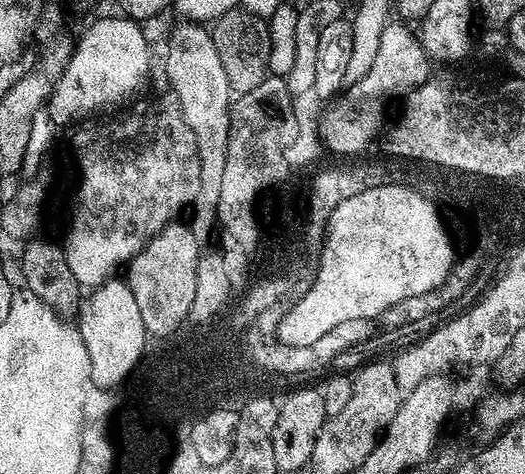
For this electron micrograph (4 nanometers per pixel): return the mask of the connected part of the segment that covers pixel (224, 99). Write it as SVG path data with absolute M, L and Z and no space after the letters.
M181 24L173 34L173 43L169 46L169 59L165 62L165 74L169 77L171 93L179 100L183 108L183 116L191 128L191 132L197 137L197 154L201 157L201 178L195 187L195 205L193 214L197 217L196 225L202 231L209 230L216 225L217 205L219 204L219 192L222 191L223 168L227 159L227 146L229 138L229 123L231 113L231 91L227 72L223 72L223 60L219 60L219 52L215 52L213 35L204 25Z

